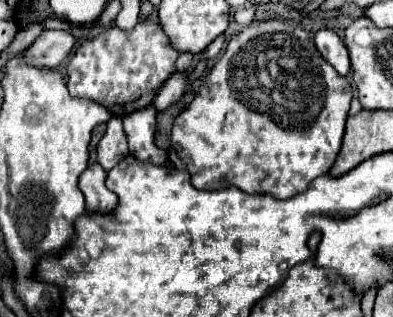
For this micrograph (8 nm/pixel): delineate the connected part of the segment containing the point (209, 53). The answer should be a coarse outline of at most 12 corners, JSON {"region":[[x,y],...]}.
{"region":[[225,34],[215,38],[201,58],[213,60],[225,44]]}

